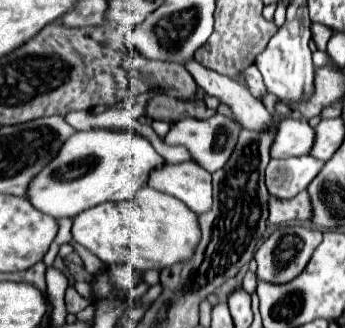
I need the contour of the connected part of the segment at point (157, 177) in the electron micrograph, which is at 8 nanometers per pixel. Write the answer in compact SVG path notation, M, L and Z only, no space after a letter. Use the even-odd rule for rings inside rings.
M195 162L165 164L149 176L149 186L163 194L179 198L197 214L211 210L213 178L211 172L199 168L199 164Z

